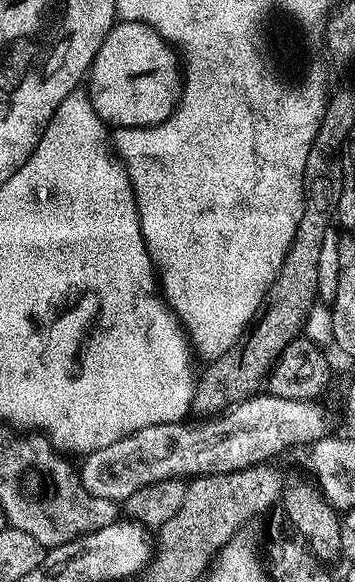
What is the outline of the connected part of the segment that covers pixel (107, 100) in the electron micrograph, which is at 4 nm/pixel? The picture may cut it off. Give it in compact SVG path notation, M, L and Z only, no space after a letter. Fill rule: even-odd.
M121 20L114 23L107 38L103 38L103 46L99 46L99 54L95 54L87 77L87 91L91 98L91 106L95 106L95 114L113 130L150 128L162 124L174 112L177 103L181 100L182 87L183 64L174 45L164 40L151 26L134 20Z

